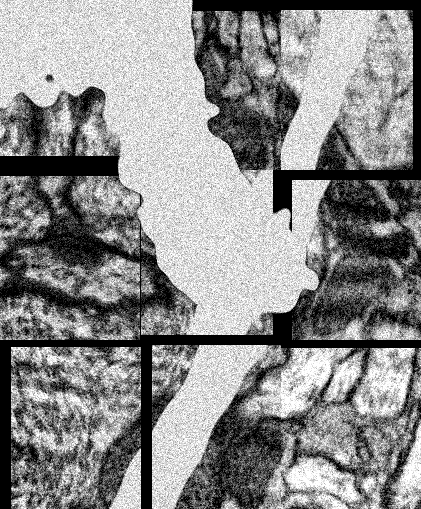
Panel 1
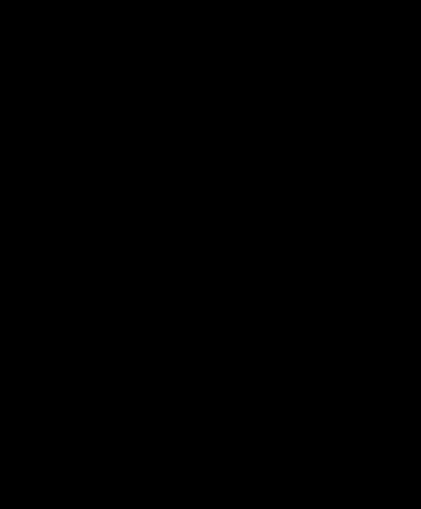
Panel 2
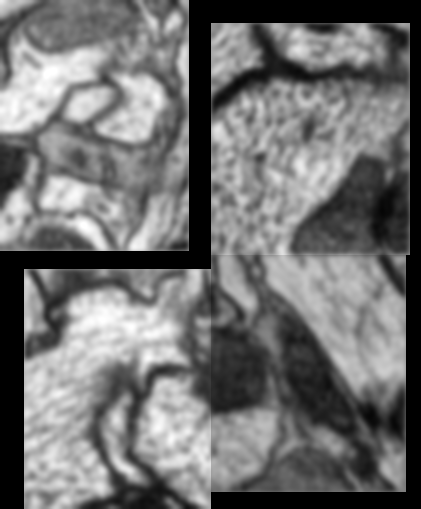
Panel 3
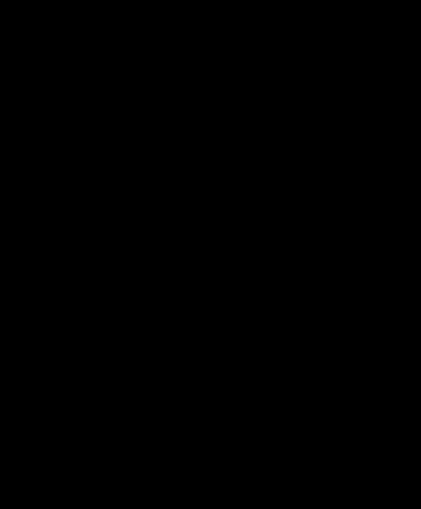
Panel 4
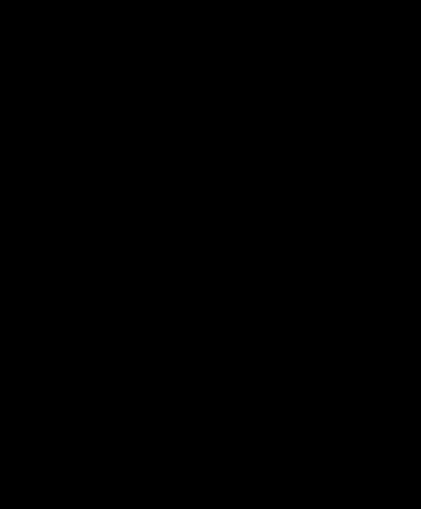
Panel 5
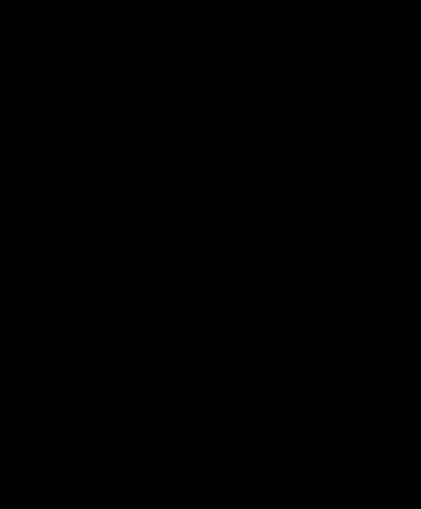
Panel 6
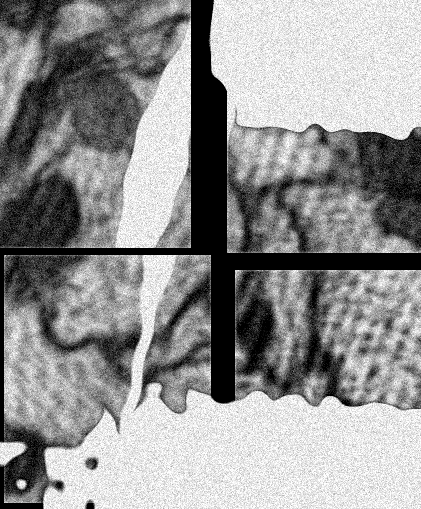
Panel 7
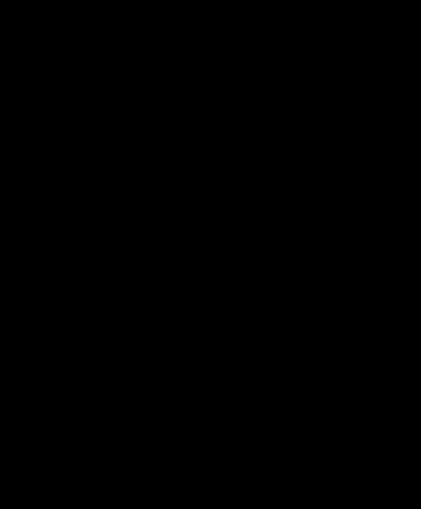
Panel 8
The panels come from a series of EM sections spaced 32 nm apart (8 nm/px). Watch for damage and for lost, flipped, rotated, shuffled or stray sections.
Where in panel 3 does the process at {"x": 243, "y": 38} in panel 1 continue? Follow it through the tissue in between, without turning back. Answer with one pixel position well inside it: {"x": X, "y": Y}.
{"x": 234, "y": 280}

